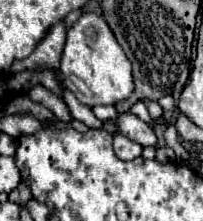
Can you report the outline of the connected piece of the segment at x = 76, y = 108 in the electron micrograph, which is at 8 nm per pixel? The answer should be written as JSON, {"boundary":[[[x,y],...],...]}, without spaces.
{"boundary":[[[64,90],[64,92],[62,92],[62,100],[66,102],[66,106],[68,106],[72,118],[84,122],[88,128],[102,128],[102,126],[104,126],[102,120],[98,120],[88,106],[84,106],[82,102],[78,102],[76,96],[74,96],[70,90]]]}

